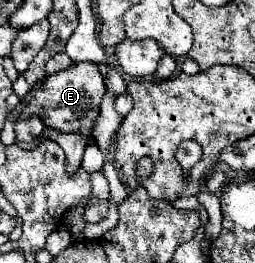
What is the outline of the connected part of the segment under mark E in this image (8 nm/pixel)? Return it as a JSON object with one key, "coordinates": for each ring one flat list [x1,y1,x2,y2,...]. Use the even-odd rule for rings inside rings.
{"coordinates":[[73,62,69,68,49,76,41,90,33,92,27,108,23,110,23,116,35,114,51,128,57,128,59,132,79,132,91,136,91,128,95,126,95,120,99,116,99,104,103,94,105,94,105,86,97,64]]}

